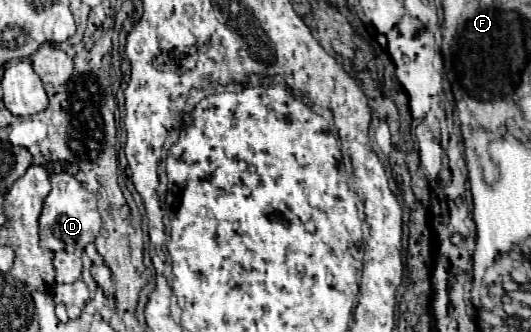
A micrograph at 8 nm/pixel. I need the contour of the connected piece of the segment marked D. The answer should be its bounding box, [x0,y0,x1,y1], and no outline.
[39,172,101,250]

